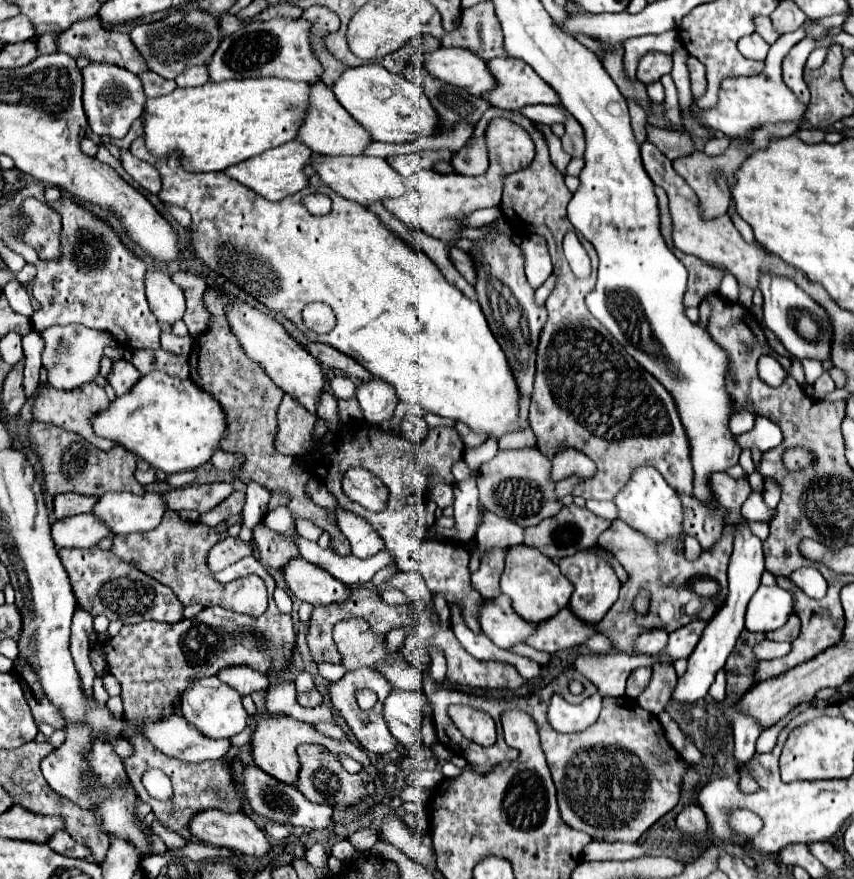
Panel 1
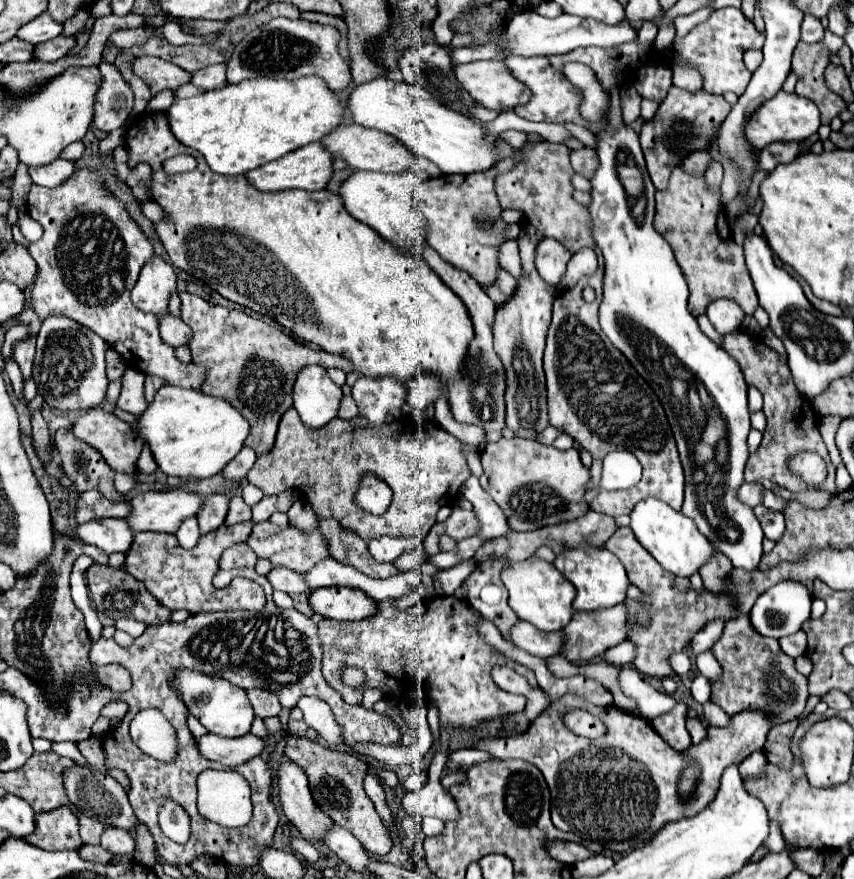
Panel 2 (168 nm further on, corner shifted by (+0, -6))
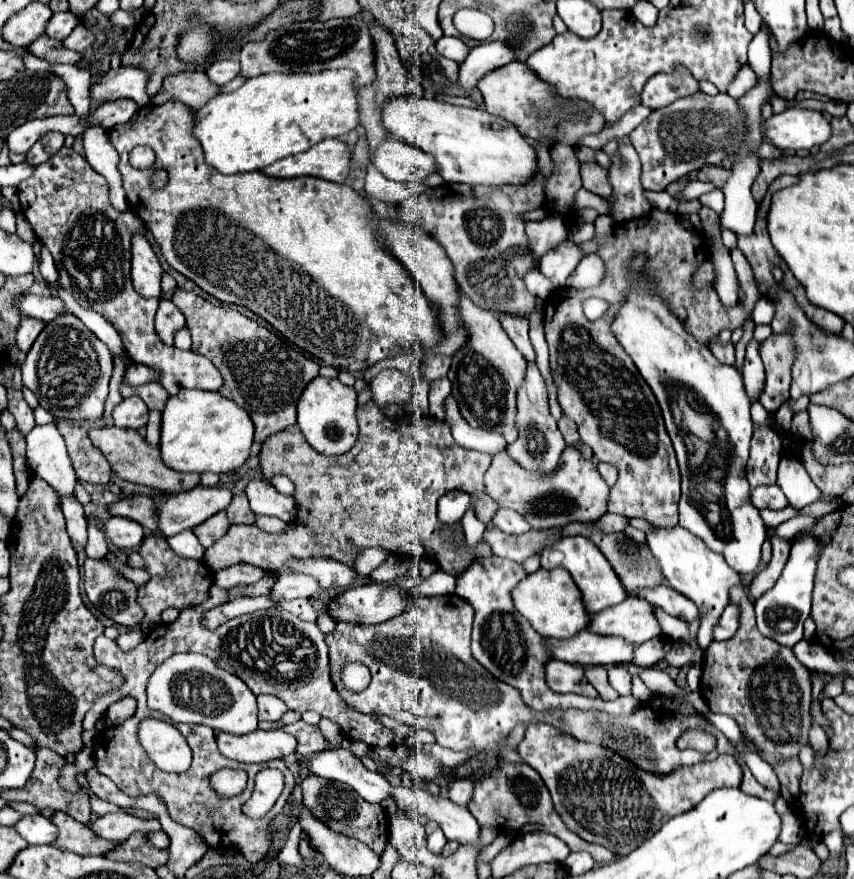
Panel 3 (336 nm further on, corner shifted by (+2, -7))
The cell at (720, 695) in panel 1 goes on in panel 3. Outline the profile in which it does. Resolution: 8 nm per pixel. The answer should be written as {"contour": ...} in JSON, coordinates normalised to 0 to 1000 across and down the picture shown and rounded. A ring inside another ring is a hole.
{"contour":[[[765,597],[762,604],[758,604],[758,620],[760,620],[765,634],[772,638],[772,645],[774,645],[779,659],[783,661],[783,666],[788,670],[793,670],[795,675],[800,675],[802,679],[807,679],[809,684],[814,684],[816,691],[823,695],[816,729],[819,729],[821,741],[828,741],[830,729],[835,725],[833,722],[835,711],[840,709],[844,695],[854,686],[854,668],[868,663],[865,652],[858,650],[842,629],[835,629],[816,609],[807,606],[804,602],[800,602],[795,597],[783,600],[783,602]]]}

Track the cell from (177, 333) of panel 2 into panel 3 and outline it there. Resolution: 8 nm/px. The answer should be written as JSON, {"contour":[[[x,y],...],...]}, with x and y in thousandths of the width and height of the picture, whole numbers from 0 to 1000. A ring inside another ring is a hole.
{"contour":[[[189,340],[184,358],[181,358],[181,377],[186,386],[196,392],[203,392],[205,379],[212,377],[214,372],[217,372],[214,356],[198,340]]]}

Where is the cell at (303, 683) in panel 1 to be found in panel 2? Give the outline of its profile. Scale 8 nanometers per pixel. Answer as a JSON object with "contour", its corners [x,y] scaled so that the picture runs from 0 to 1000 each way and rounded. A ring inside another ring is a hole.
{"contour":[[[357,792],[350,796],[350,805],[357,812],[357,821],[371,830],[371,835],[383,844],[385,851],[392,853],[395,849],[404,846],[402,830],[397,828],[397,824],[392,824],[392,815],[381,799],[367,792]]]}

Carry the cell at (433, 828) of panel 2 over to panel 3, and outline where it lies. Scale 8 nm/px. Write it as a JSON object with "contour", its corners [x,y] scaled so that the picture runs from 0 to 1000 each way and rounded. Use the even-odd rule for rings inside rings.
{"contour":[[[509,943],[509,945],[502,948],[502,952],[500,952],[500,964],[502,964],[502,968],[509,970],[509,973],[516,973],[516,966],[519,966],[521,959],[523,959],[523,954],[521,954],[521,950],[516,948],[516,943]]]}

